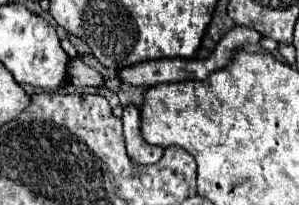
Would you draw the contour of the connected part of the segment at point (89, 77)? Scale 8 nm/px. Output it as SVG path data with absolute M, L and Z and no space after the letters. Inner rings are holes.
M70 58L66 76L68 76L68 82L78 88L82 88L82 86L102 86L100 72L86 66L80 58Z

